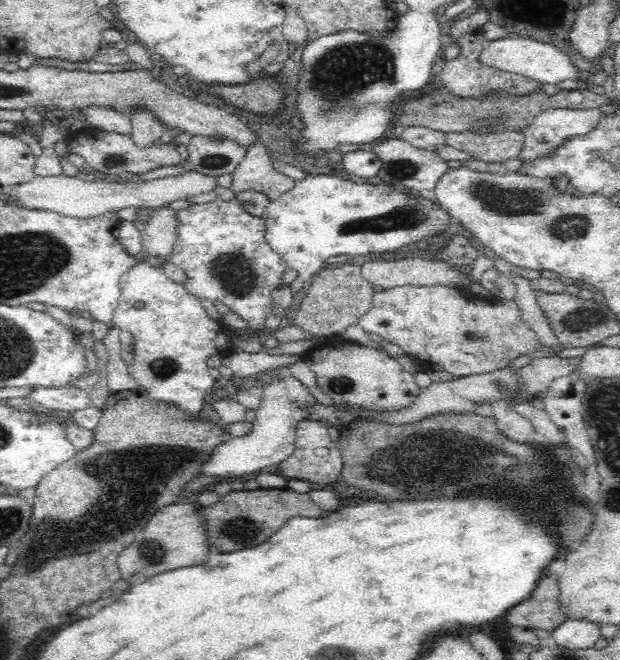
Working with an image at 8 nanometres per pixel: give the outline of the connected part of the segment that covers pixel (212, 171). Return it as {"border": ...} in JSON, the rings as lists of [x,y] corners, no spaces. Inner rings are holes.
{"border":[[[196,134],[191,136],[187,152],[189,158],[180,166],[217,178],[222,174],[233,174],[240,162],[244,161],[248,148],[223,136]]]}

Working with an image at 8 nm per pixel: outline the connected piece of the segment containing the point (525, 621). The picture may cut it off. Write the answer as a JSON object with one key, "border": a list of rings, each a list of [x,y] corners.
{"border":[[[554,576],[542,578],[524,602],[517,604],[505,614],[506,622],[510,626],[541,628],[551,633],[566,620],[565,614],[560,612],[560,605],[557,604],[557,595],[560,594],[558,590]]]}

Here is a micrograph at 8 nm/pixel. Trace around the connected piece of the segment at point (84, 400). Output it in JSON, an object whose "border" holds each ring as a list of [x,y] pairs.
{"border":[[[71,384],[52,386],[52,388],[33,387],[30,397],[40,405],[41,409],[54,413],[62,412],[66,415],[91,406],[89,394]]]}

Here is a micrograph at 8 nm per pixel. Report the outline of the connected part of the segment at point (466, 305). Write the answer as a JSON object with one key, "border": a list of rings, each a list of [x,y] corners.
{"border":[[[433,283],[432,286],[396,286],[375,292],[370,310],[359,318],[358,324],[373,338],[396,344],[410,358],[418,358],[420,362],[430,364],[432,370],[449,372],[455,378],[506,369],[516,358],[542,348],[538,337],[524,325],[513,301],[500,301],[489,305],[488,302],[468,298],[464,290],[447,283]]]}

